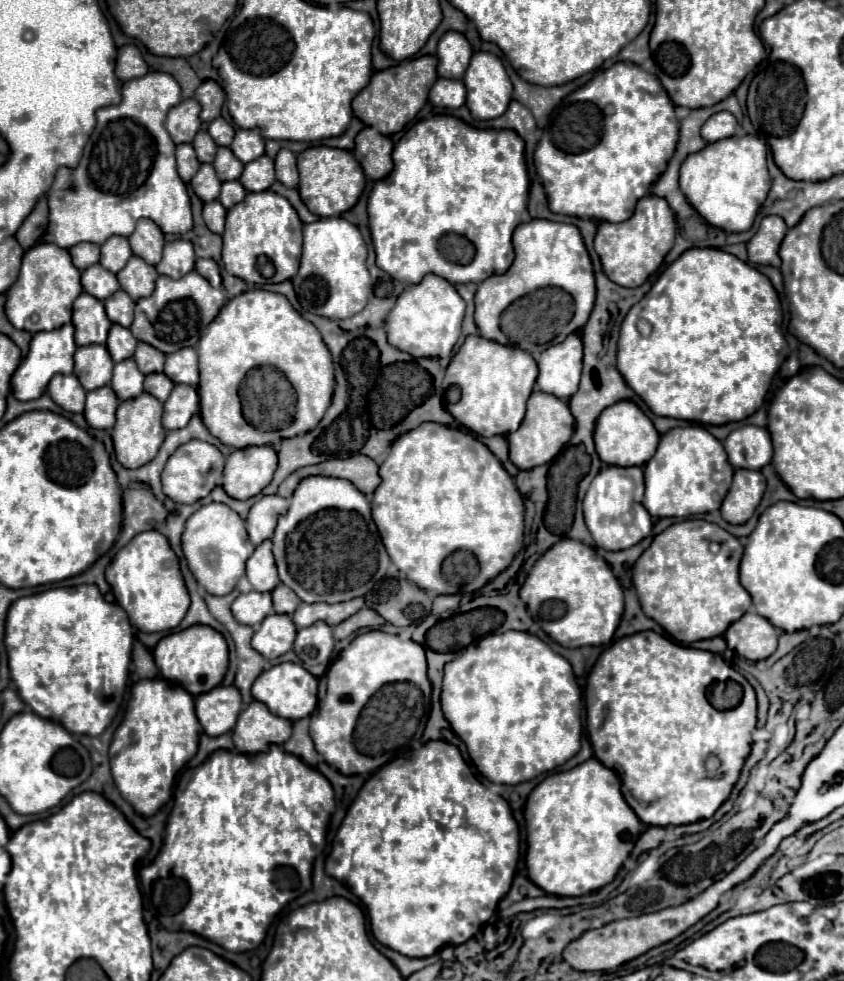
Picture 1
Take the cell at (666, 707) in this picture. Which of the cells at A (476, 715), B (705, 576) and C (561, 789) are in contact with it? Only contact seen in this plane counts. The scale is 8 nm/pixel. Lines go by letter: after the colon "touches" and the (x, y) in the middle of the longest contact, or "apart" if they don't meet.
A: touches (583, 698)
B: touches (680, 642)
C: touches (620, 789)

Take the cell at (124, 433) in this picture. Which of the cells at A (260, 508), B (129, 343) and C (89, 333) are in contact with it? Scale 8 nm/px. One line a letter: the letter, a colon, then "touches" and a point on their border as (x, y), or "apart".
A: apart
B: apart
C: apart

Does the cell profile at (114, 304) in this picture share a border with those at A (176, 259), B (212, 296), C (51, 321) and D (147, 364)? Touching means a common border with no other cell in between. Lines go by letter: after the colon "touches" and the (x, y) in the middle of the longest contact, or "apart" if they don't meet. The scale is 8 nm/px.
A: apart
B: touches (133, 314)
C: apart
D: apart

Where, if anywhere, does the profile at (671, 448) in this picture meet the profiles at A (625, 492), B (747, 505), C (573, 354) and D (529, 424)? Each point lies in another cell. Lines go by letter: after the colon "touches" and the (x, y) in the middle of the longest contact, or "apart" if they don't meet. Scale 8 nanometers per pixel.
A: touches (643, 496)
B: touches (728, 491)
C: apart
D: apart

